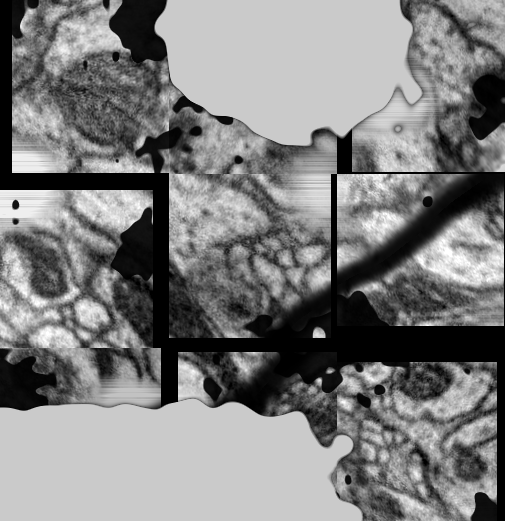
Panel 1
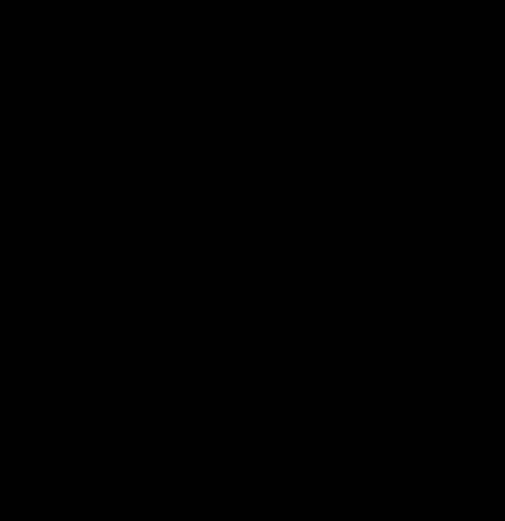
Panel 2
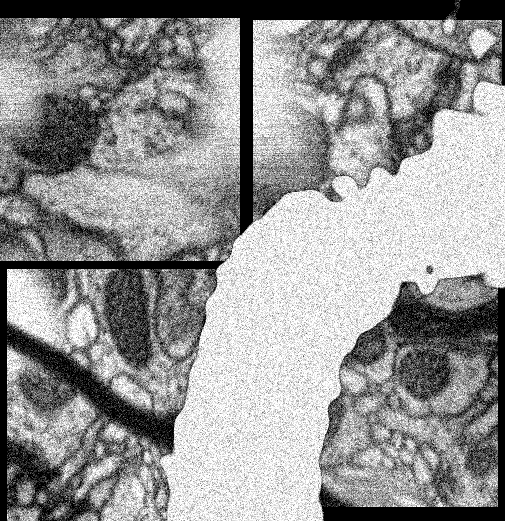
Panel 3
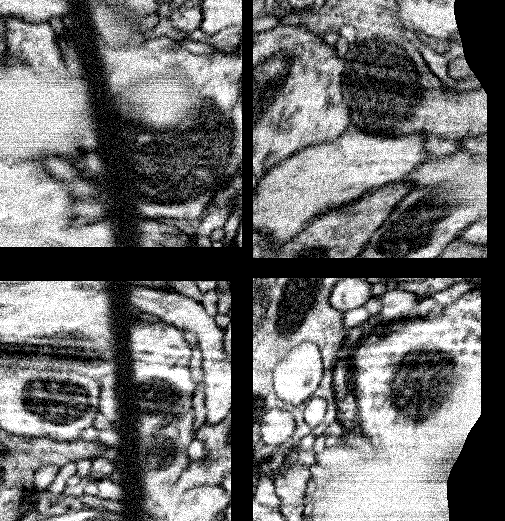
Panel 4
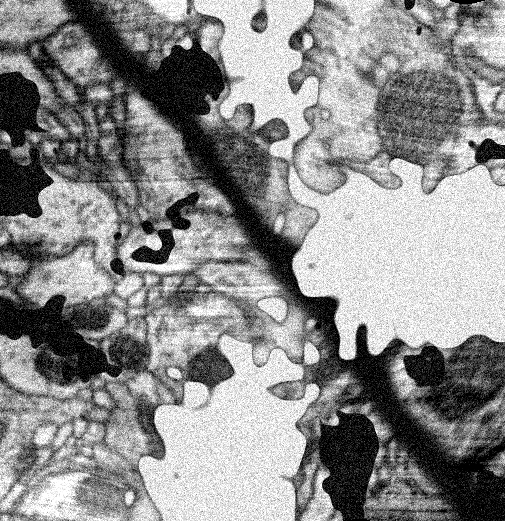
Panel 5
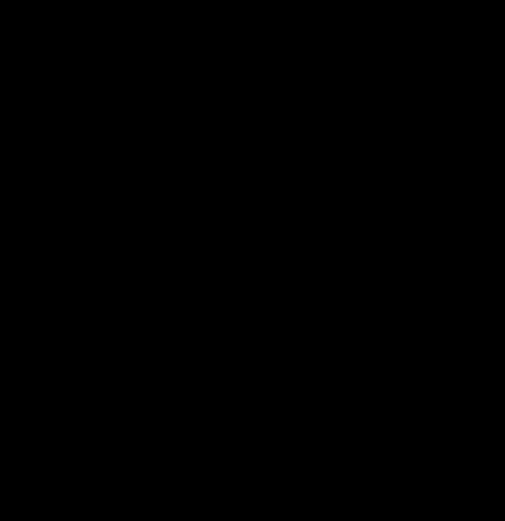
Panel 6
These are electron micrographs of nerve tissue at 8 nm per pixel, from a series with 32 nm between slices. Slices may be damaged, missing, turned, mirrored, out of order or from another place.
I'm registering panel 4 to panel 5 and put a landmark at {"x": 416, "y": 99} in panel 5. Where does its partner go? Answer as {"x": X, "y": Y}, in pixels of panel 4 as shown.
{"x": 375, "y": 65}

